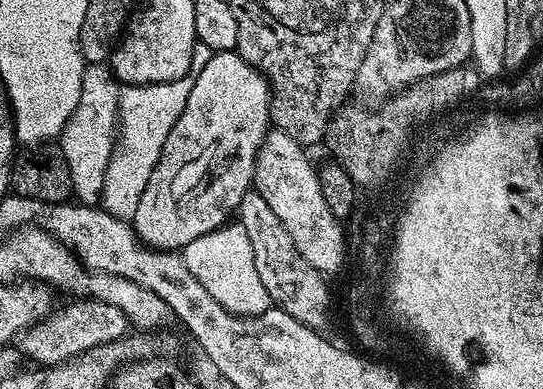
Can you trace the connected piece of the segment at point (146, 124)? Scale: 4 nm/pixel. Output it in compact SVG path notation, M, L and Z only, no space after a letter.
M186 77L170 83L122 86L117 110L117 137L101 190L100 206L104 211L126 221L132 220L135 205L139 205L139 197L143 197L143 189L147 189L147 181L159 161L159 153L163 153L163 141L167 141L171 125L179 121L179 113L183 113L187 105L192 84L192 78Z

